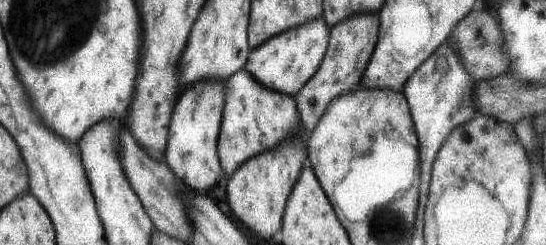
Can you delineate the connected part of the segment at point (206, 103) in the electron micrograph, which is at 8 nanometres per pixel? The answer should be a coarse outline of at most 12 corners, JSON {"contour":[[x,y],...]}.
{"contour":[[225,81],[180,94],[164,163],[188,188],[222,176]]}

